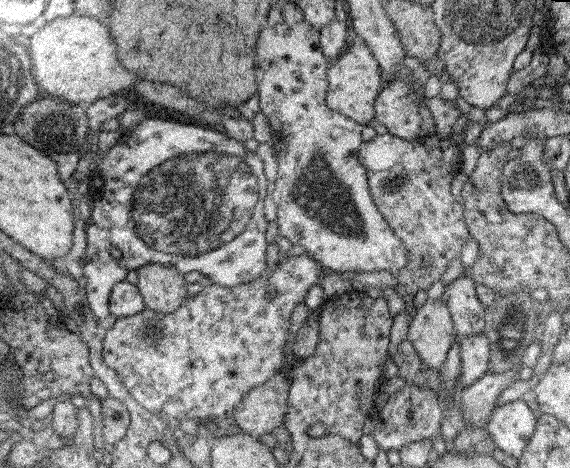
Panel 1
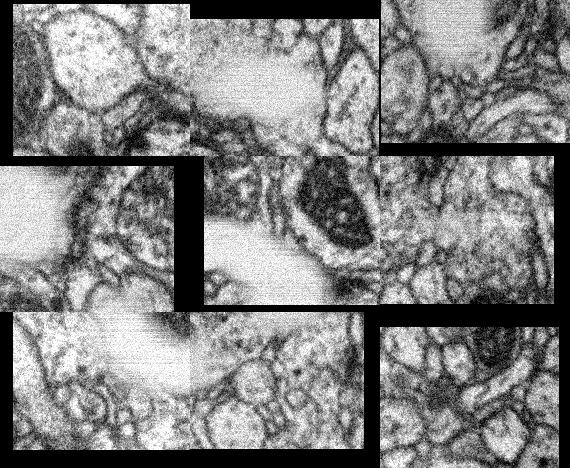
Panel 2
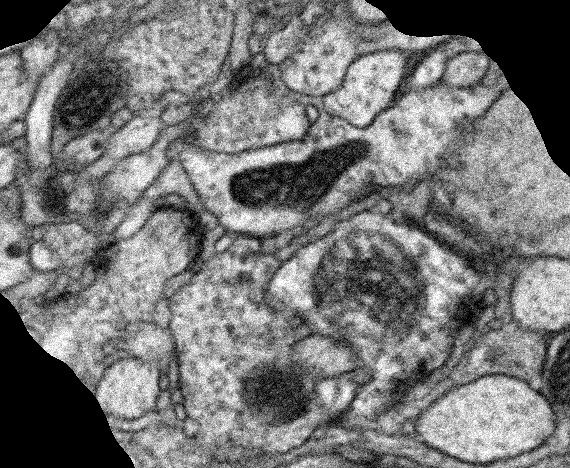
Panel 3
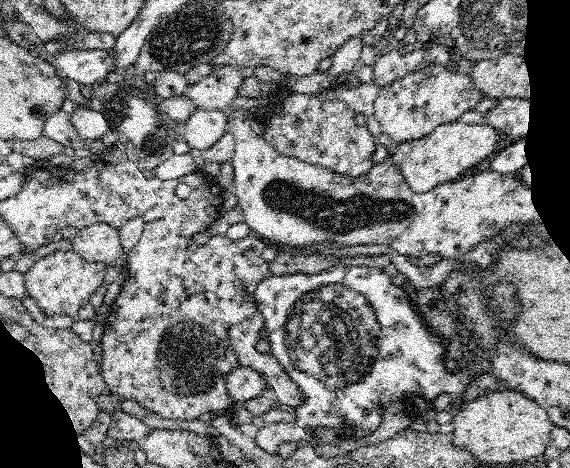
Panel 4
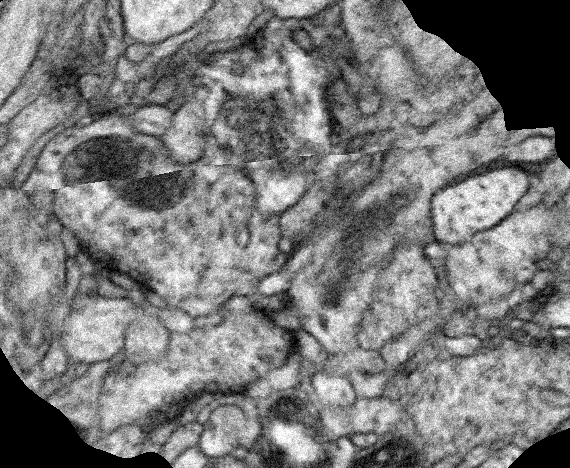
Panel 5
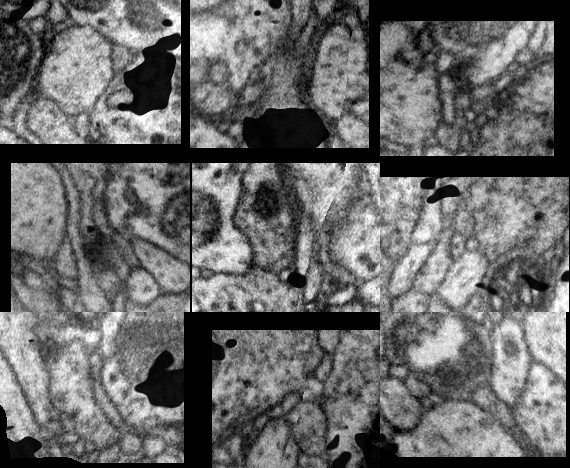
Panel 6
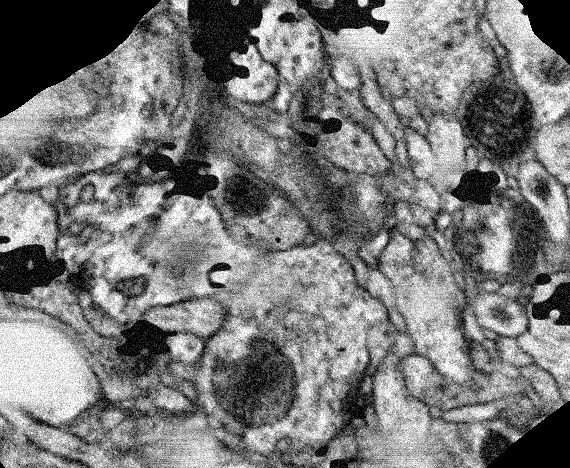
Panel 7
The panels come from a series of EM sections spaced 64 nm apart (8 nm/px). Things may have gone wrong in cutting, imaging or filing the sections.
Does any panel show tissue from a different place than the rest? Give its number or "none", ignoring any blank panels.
none

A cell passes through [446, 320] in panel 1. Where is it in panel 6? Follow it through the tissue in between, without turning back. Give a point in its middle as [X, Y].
[408, 310]

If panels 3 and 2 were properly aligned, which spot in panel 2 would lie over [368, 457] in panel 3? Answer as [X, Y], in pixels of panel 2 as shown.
[39, 308]

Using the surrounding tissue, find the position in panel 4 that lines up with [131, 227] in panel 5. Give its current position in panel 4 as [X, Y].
[144, 322]

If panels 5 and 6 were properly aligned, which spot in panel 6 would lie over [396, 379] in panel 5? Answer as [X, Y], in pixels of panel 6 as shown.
[448, 244]

